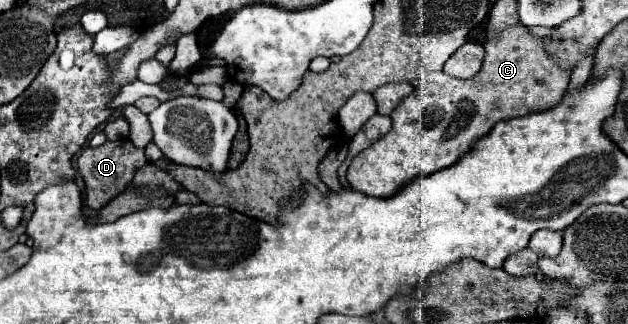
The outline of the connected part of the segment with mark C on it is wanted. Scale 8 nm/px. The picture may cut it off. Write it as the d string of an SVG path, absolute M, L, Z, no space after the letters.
M522 25L506 27L500 35L486 41L486 59L482 69L472 79L456 79L446 75L444 71L430 71L420 77L420 85L398 103L392 111L394 127L376 143L372 143L366 151L360 151L352 157L346 179L352 189L362 191L372 197L388 197L394 195L396 189L420 175L436 173L444 167L454 165L474 143L474 139L486 135L498 121L522 117L532 111L544 111L554 107L562 97L570 81L570 71L560 67L546 51L544 37L534 37Z

